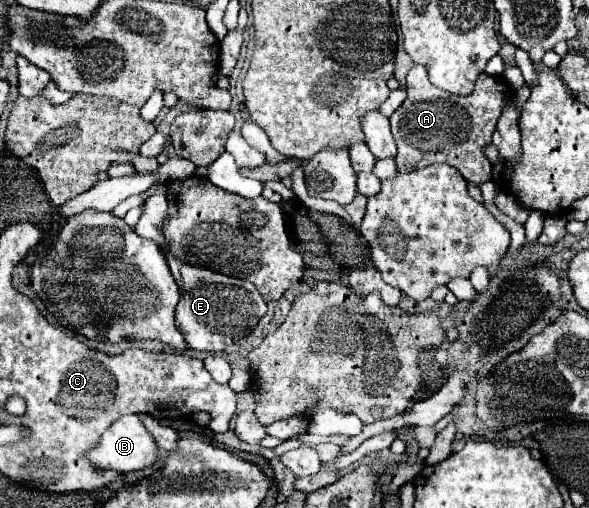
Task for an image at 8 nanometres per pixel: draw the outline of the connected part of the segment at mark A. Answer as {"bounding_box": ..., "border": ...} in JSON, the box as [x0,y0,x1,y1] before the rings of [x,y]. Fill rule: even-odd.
{"bounding_box":[390,65,514,185],"border":[[[414,65],[406,77],[406,93],[406,101],[390,117],[392,135],[398,145],[398,171],[406,173],[430,163],[448,163],[474,185],[488,181],[492,175],[492,165],[484,157],[482,149],[492,139],[496,121],[500,119],[504,107],[504,99],[514,93],[504,83],[504,79],[488,77],[482,73],[468,97],[456,97],[434,87],[428,81],[426,69],[422,65]]]}

